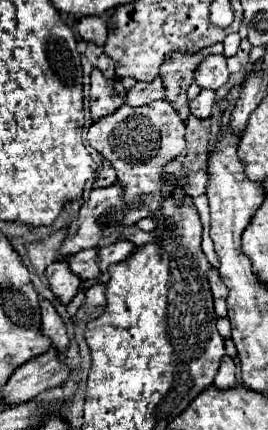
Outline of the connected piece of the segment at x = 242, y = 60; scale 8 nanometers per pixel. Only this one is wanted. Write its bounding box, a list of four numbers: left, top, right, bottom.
[228,39,252,73]

